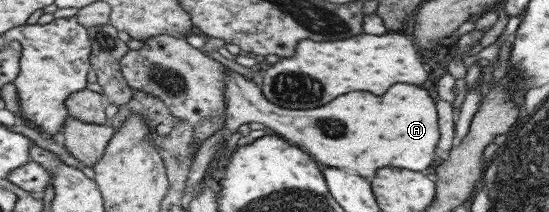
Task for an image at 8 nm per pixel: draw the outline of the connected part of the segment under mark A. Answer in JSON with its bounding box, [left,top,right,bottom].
[183,68,439,194]

